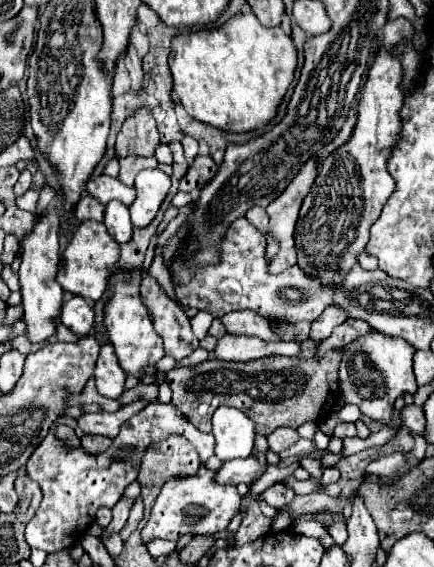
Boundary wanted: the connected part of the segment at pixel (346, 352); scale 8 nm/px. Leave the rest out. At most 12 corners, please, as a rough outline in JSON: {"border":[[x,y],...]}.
{"border":[[377,329],[339,349],[345,403],[389,421],[415,347]]}

